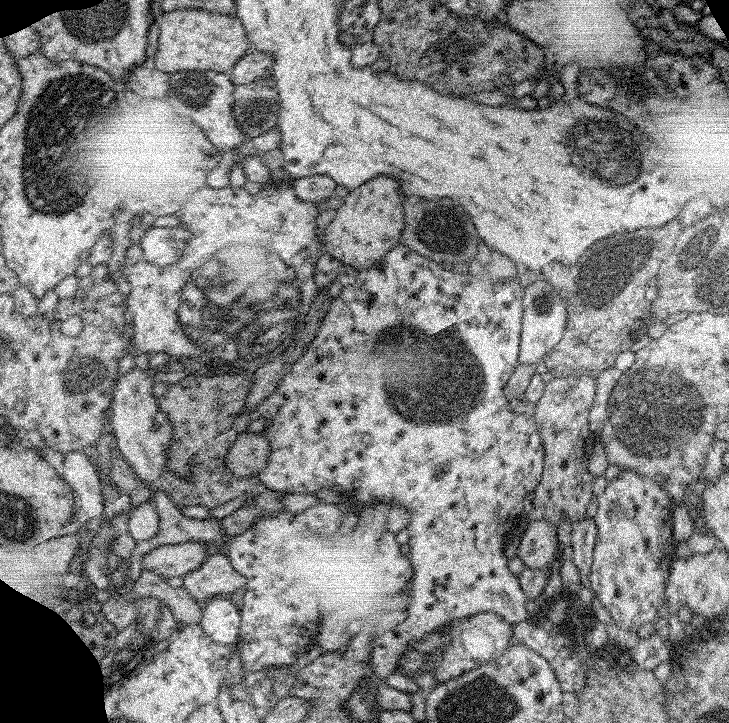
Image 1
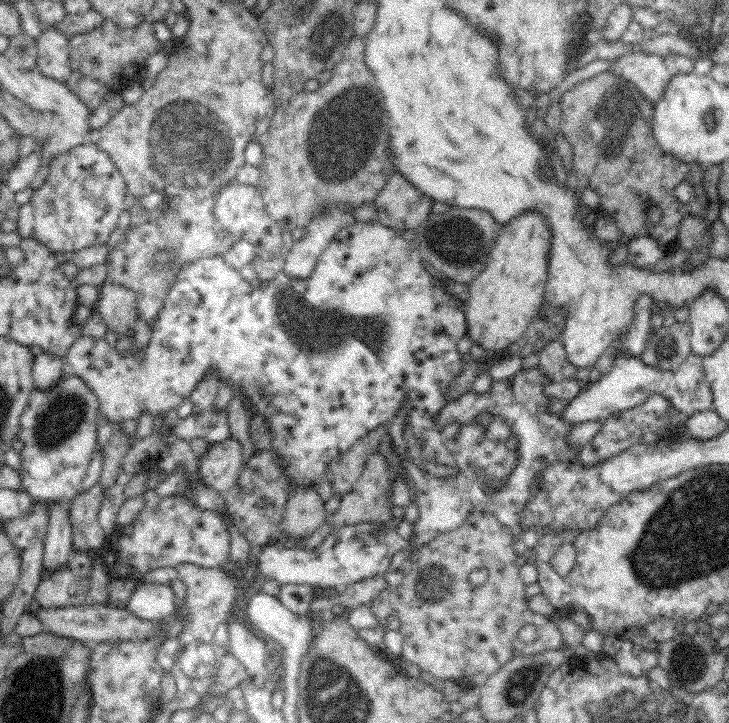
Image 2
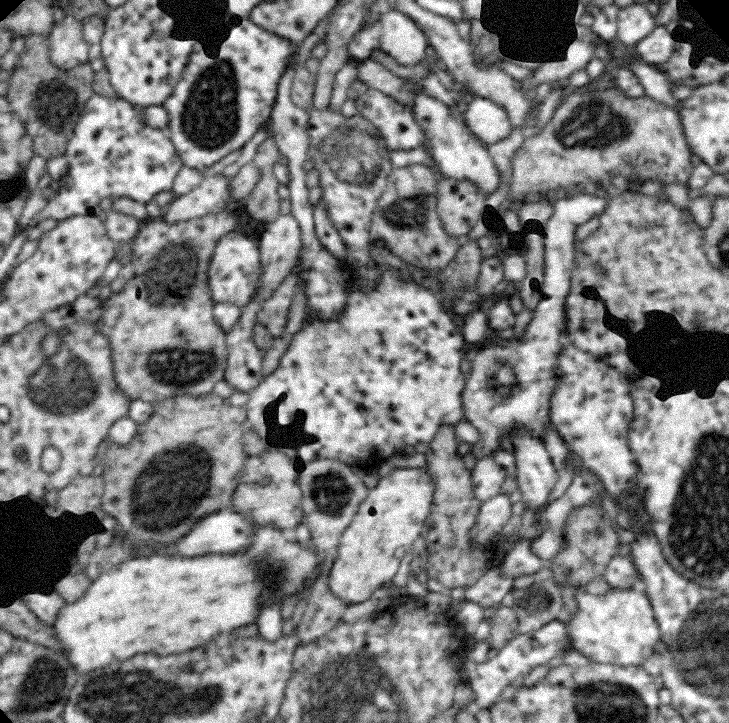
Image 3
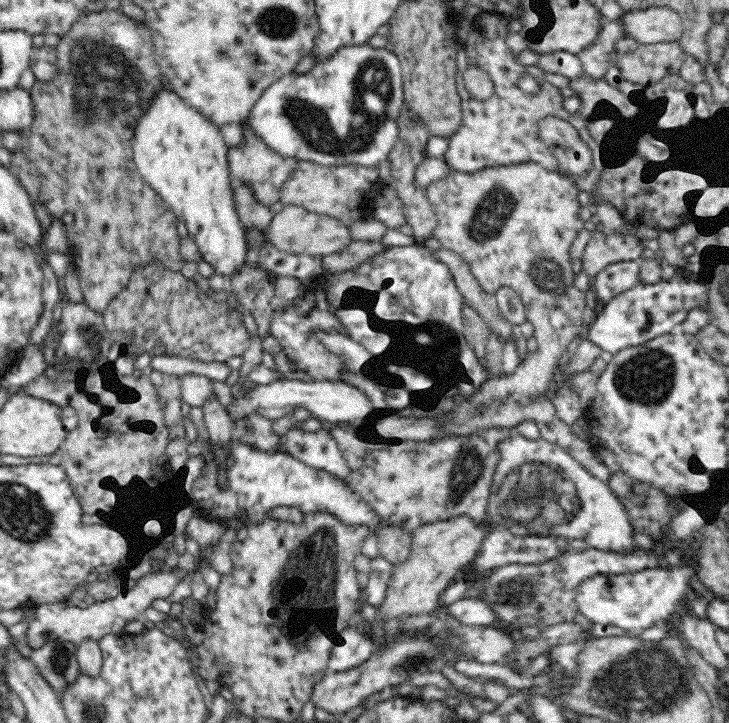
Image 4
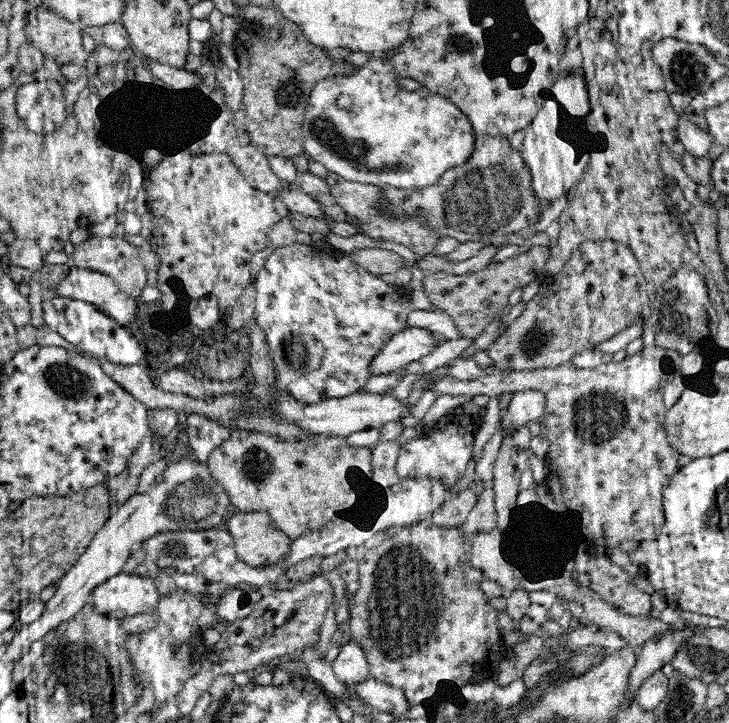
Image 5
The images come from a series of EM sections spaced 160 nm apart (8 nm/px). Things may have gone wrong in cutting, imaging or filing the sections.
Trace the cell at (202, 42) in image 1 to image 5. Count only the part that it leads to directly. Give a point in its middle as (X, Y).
(703, 422)

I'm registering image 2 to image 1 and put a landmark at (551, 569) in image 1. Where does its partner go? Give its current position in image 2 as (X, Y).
(90, 290)

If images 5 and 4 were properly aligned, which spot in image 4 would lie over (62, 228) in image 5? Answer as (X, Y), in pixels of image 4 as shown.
(652, 226)

